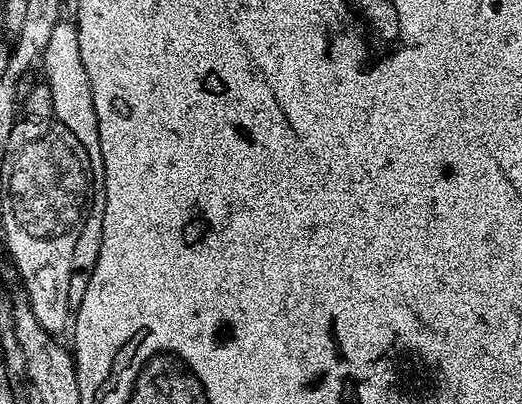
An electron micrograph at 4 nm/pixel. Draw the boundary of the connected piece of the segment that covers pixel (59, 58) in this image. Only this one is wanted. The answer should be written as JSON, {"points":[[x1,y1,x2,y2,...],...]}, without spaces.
{"points":[[59,19,56,27,52,27,52,36,48,39,48,47,44,47,40,58,41,68,46,68,44,84,52,91,53,120,68,127,80,145,84,147,90,162,90,207,86,211,86,222,80,231,80,239,76,239,76,251,72,251,72,275,68,287,68,299,71,306,77,307,80,299,84,299,84,291,88,291,88,279,96,267,96,259,100,255,102,242,102,224,104,223,104,167,100,155,100,127,96,123,96,107,93,103,92,87,88,81,88,71,84,69,84,59,80,57,80,35,78,26,73,20]]}

